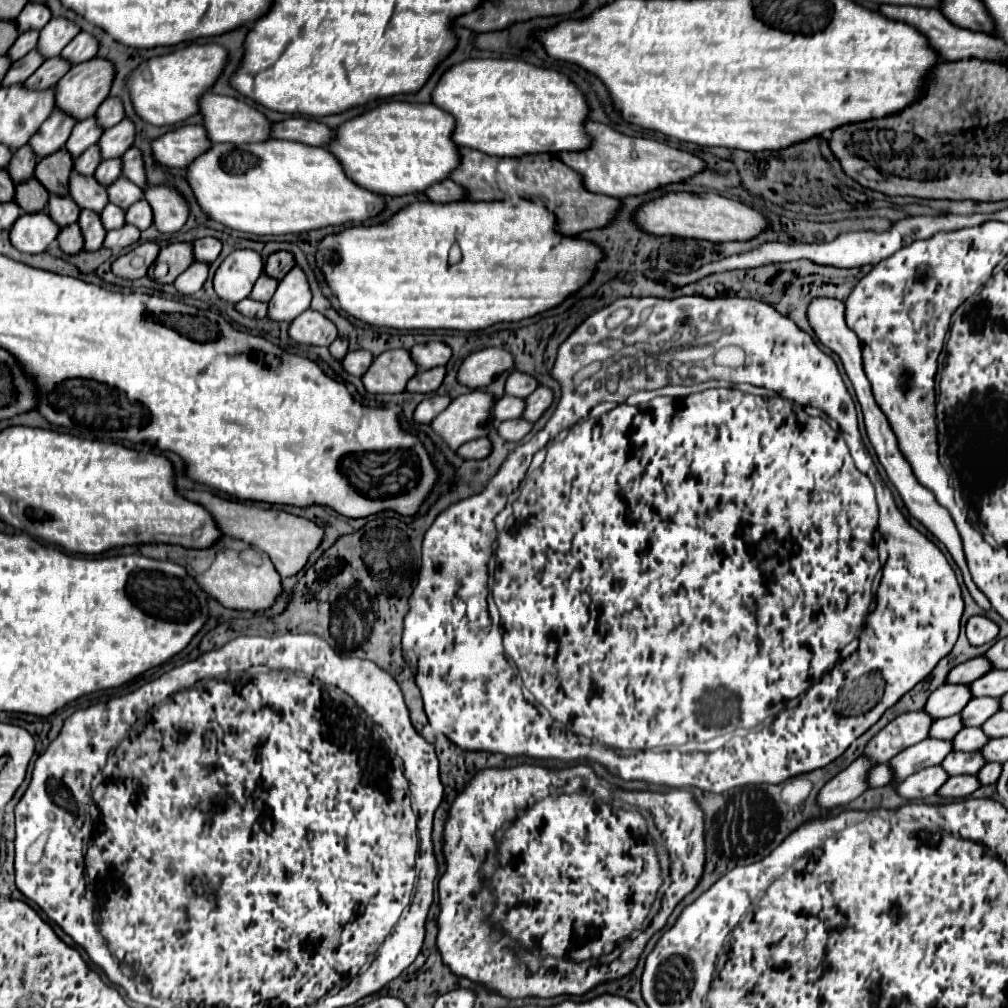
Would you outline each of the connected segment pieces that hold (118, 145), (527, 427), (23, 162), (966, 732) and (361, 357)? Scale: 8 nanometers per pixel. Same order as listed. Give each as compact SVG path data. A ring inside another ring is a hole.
M124 118L118 126L104 130L98 146L102 150L102 158L120 158L134 144L136 128L130 118Z
M516 418L516 420L506 420L498 426L498 434L504 438L504 440L510 440L510 442L520 442L530 430L532 430L532 422L528 422L526 418Z
M24 144L22 148L18 148L14 152L12 162L8 164L8 172L10 172L12 180L14 180L14 184L20 182L20 178L30 178L34 174L36 164L38 164L38 156L34 154L30 144Z
M964 728L960 734L956 734L954 750L982 750L988 740L990 738L982 732L982 728Z
M356 350L356 352L348 352L346 354L346 358L342 360L342 366L344 366L344 370L348 374L362 376L370 368L372 360L374 360L372 352L368 352L368 350Z

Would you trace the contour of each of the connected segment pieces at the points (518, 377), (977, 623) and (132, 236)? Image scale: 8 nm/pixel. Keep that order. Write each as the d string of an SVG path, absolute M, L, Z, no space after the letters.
M512 370L508 380L506 380L506 394L508 396L518 396L518 398L528 398L534 390L538 388L538 380L526 372Z
M972 616L966 624L966 634L972 646L982 646L986 642L992 642L998 636L998 624L992 622L986 616Z
M124 224L122 228L106 234L104 248L110 248L112 252L120 252L122 248L136 244L138 238L140 238L140 230L136 230L136 226L132 226L132 224Z

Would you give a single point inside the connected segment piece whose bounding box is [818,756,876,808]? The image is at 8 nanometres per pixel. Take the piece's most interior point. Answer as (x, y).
(852, 781)

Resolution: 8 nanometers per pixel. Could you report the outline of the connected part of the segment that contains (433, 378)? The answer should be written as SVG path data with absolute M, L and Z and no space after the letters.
M432 368L432 370L420 370L406 386L408 392L418 392L418 394L430 394L436 392L444 380L446 368Z

